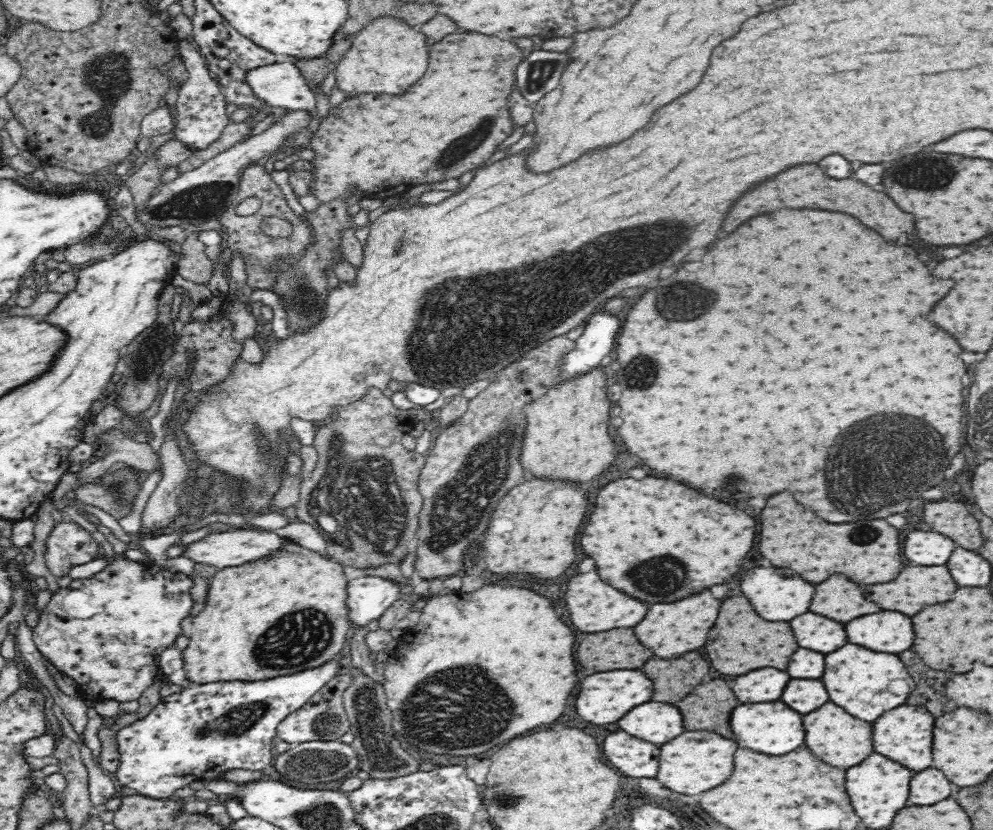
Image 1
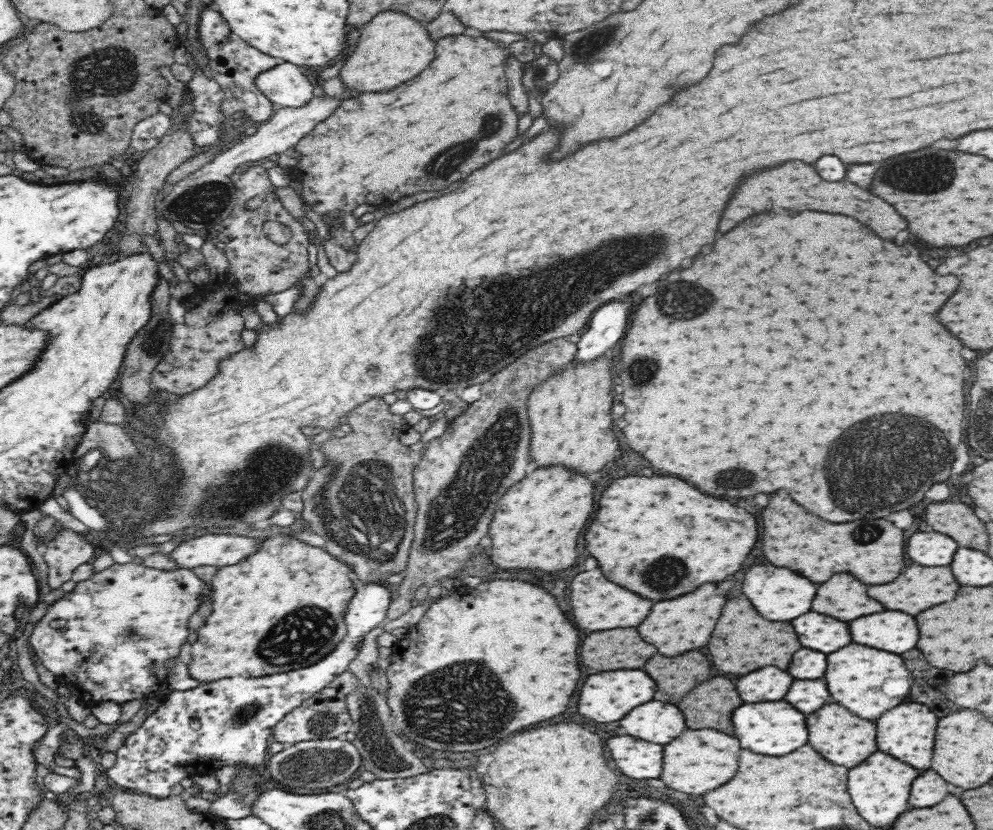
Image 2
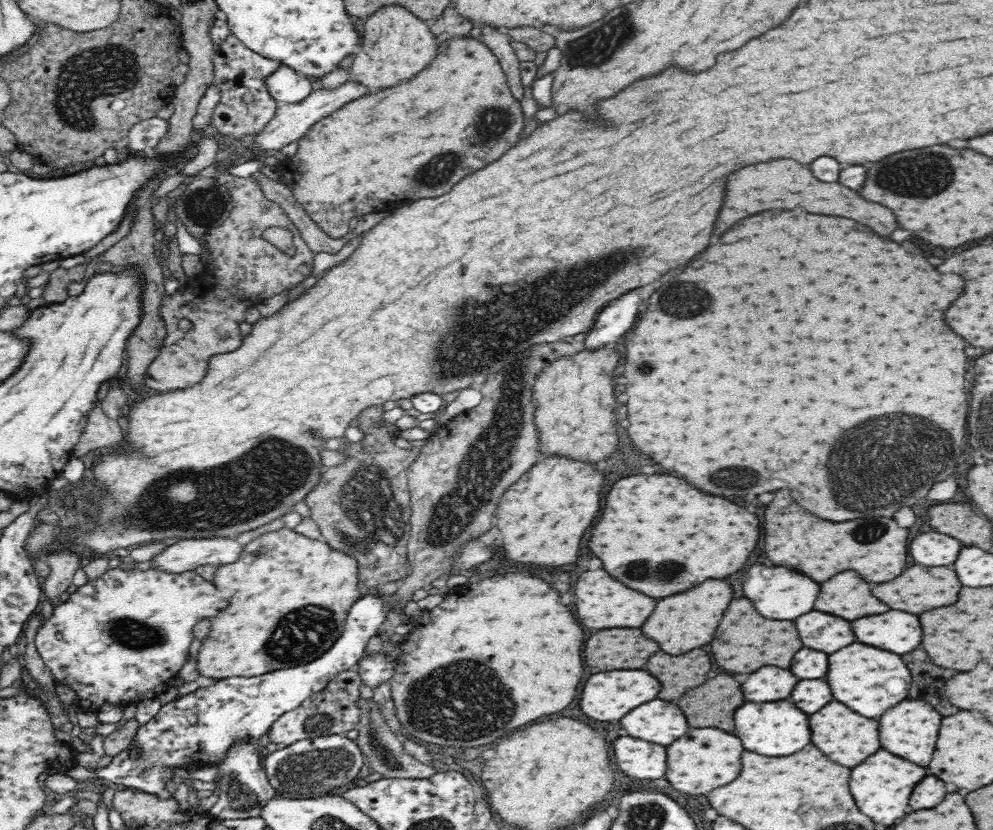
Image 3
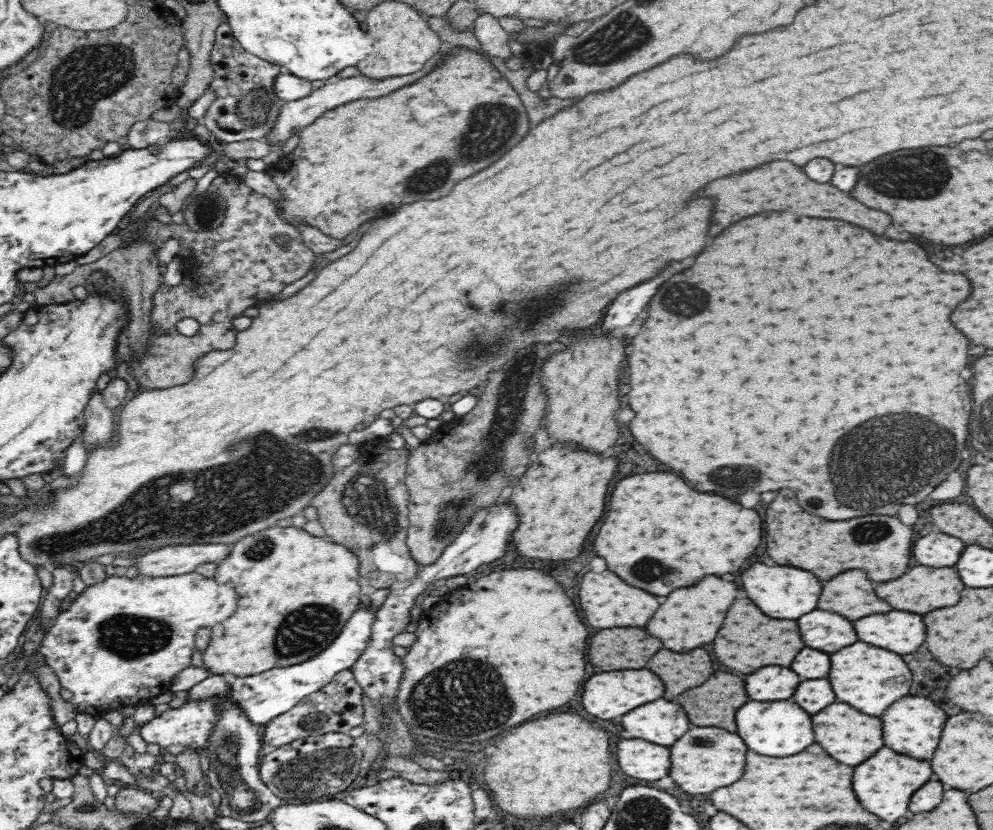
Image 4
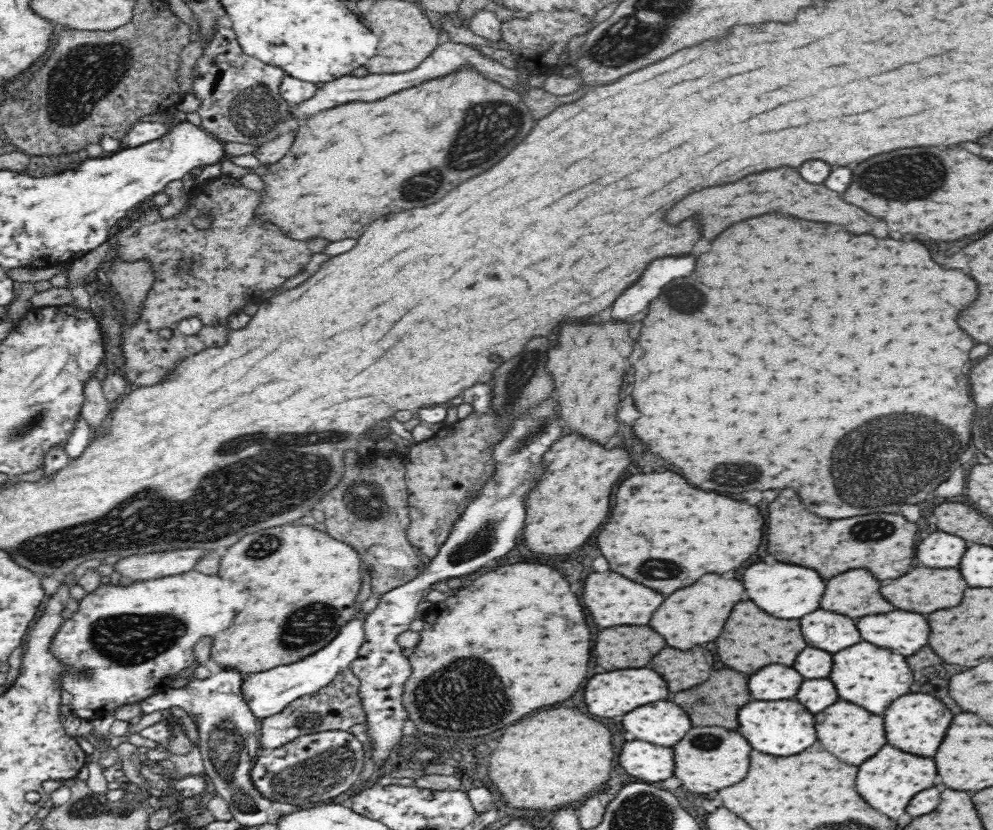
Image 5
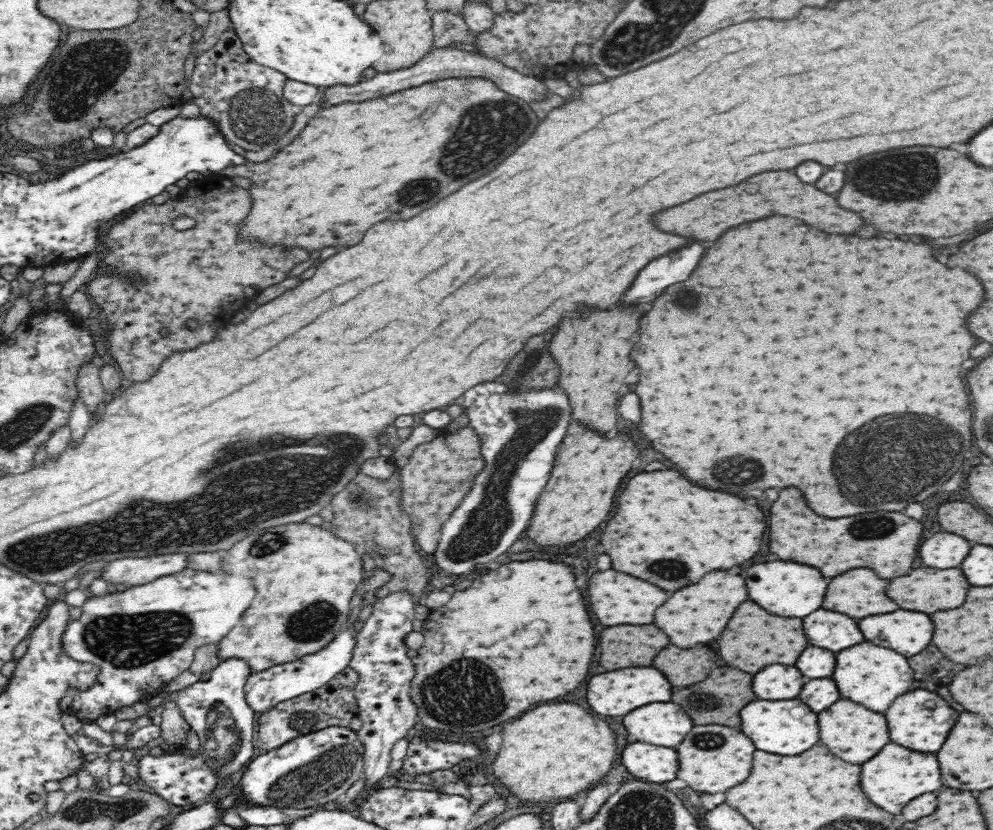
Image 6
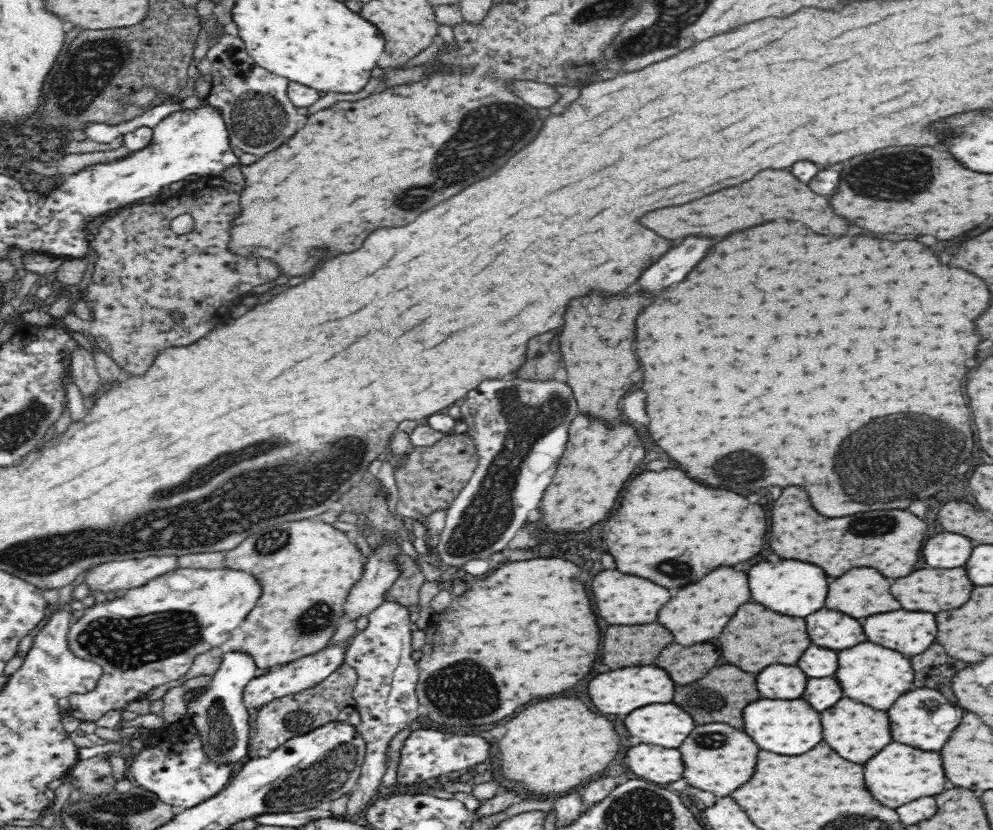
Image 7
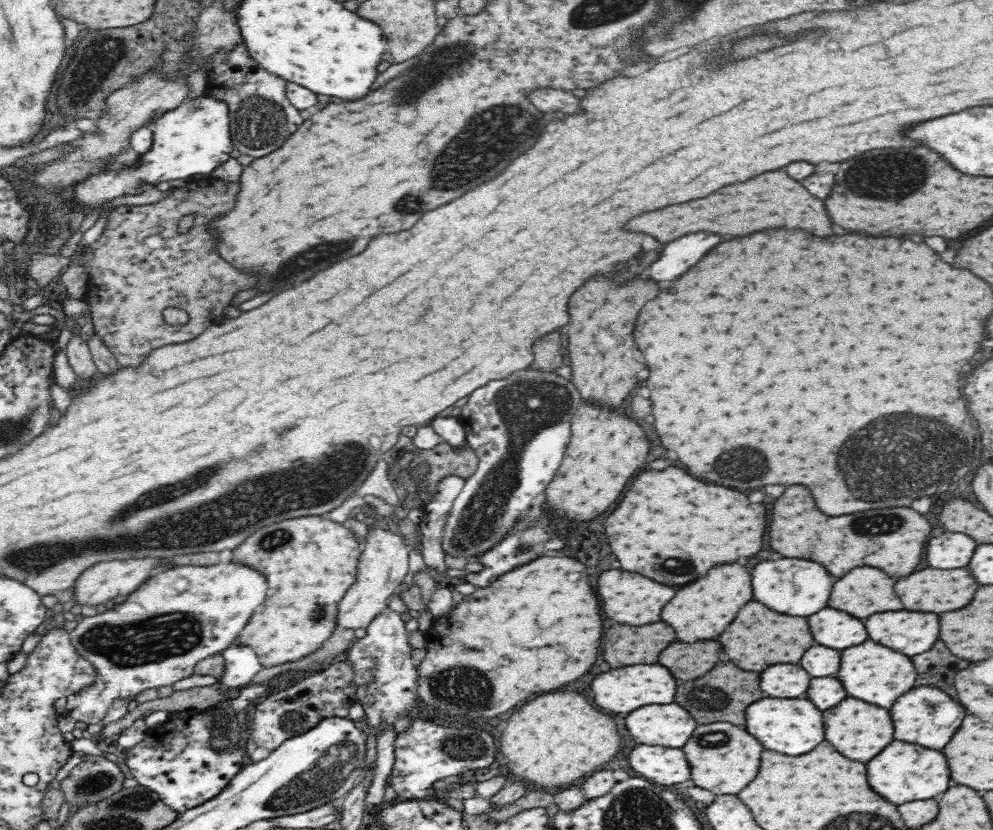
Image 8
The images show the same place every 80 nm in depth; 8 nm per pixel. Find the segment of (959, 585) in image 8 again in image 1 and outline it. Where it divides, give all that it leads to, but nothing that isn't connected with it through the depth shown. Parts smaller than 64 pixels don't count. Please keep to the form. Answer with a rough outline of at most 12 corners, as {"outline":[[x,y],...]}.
{"outline":[[906,566],[896,580],[862,586],[884,610],[914,616],[954,598],[946,566]]}

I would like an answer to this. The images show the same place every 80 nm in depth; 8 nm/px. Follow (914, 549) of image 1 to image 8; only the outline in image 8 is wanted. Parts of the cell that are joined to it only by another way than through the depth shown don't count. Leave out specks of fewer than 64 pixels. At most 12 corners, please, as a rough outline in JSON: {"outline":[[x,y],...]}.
{"outline":[[942,534],[926,546],[932,568],[966,566],[976,544],[966,534]]}

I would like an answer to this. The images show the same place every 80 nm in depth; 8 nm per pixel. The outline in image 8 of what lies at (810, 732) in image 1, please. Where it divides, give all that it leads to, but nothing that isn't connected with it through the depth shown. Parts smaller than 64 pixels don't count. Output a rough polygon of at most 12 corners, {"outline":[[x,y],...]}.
{"outline":[[858,698],[824,712],[826,740],[868,762],[894,740],[890,712]]}

